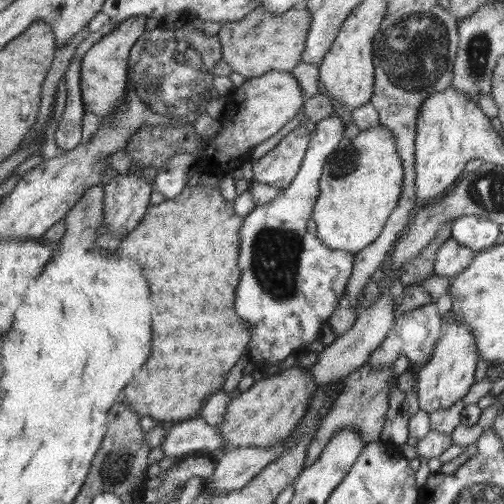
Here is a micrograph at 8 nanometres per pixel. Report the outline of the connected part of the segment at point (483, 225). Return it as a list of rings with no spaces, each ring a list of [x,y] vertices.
[[[475,215],[456,219],[451,226],[451,238],[477,252],[496,244],[500,224]]]

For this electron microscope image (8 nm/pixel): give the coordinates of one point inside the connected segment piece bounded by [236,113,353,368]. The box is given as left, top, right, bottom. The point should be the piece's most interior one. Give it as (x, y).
(291, 282)

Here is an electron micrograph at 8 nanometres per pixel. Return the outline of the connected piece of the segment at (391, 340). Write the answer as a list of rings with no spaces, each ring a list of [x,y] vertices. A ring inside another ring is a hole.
[[[429,302],[415,308],[414,310],[402,313],[395,317],[390,332],[386,335],[384,342],[374,349],[374,352],[367,362],[373,369],[390,367],[399,356],[405,356],[413,365],[429,360],[436,340],[442,335],[442,317],[438,313],[436,302]]]

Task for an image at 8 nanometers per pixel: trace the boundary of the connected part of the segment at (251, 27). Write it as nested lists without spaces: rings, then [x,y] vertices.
[[[257,7],[240,20],[224,22],[217,34],[223,61],[245,79],[256,78],[272,70],[290,72],[301,61],[311,18],[304,7],[288,10],[280,16]]]

